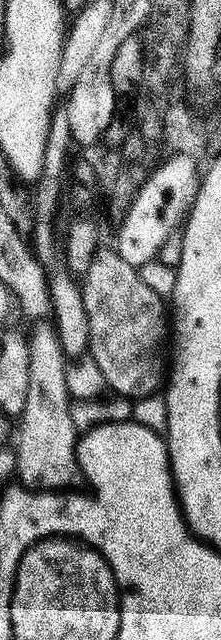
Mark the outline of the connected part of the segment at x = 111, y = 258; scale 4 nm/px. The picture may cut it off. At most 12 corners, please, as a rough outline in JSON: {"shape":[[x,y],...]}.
{"shape":[[115,248],[81,284],[89,358],[134,401],[161,386],[163,303]]}

